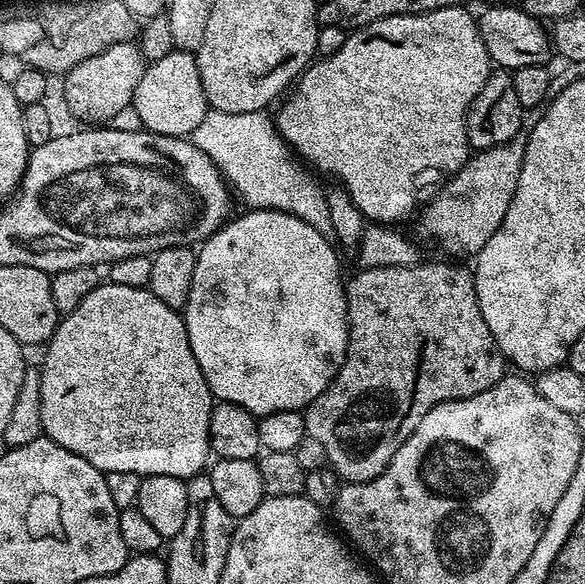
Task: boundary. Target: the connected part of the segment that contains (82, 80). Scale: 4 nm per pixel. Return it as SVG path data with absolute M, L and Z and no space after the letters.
M134 41L112 45L104 49L104 53L96 53L96 57L80 61L80 65L64 76L66 103L71 113L78 119L88 119L92 125L112 121L116 113L133 104L136 85L140 85L140 77L144 77L147 66L148 60Z

